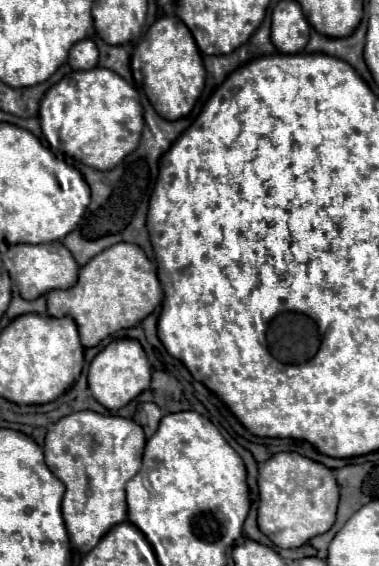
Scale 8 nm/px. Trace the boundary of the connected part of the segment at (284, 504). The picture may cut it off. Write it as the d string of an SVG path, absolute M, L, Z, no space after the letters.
M286 451L270 457L260 465L258 475L260 487L260 509L258 525L264 535L272 539L278 547L302 547L316 535L326 533L334 519L338 507L338 483L334 471L326 465L308 459L300 453Z

